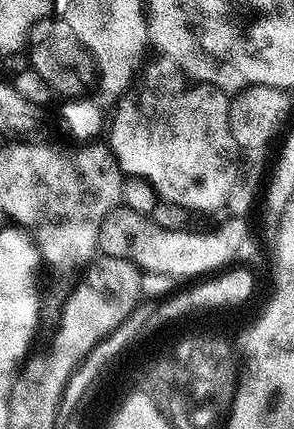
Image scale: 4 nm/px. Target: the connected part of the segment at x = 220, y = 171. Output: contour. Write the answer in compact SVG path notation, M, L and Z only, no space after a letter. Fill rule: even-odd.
M142 78L132 85L126 97L114 107L115 119L112 122L110 119L109 122L109 149L118 169L124 175L136 174L137 177L152 182L162 201L196 212L222 211L227 205L227 194L231 191L232 183L230 177L226 178L227 153L233 150L227 123L228 95L213 86L192 84L187 80L170 82L167 78Z

